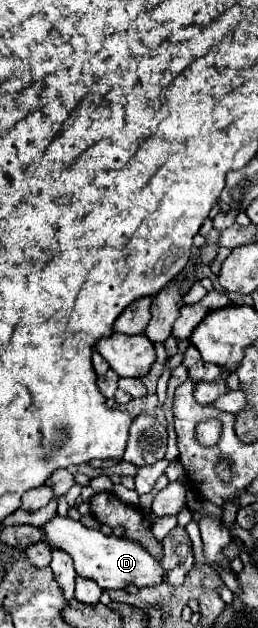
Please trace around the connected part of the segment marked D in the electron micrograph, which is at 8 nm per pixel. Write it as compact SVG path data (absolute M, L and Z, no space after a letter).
M54 516L52 522L48 522L44 526L46 538L44 542L50 548L60 548L64 552L68 552L74 560L74 568L80 576L94 580L102 590L120 590L120 588L128 588L130 584L134 584L136 588L146 588L146 586L158 586L162 582L166 582L166 572L160 564L160 560L156 556L152 556L142 544L132 542L128 538L118 538L114 534L106 536L100 530L92 530L86 528L84 524L72 520L72 518L62 518L62 516Z

